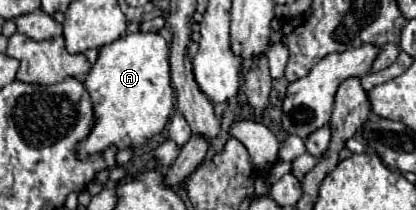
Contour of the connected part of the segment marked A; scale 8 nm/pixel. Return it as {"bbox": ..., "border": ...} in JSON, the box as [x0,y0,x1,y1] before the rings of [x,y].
{"bbox":[76,34,174,158],"border":[[[126,34],[120,40],[100,48],[98,60],[92,66],[84,86],[90,92],[96,124],[90,136],[76,146],[80,158],[102,152],[108,146],[118,146],[120,150],[134,146],[140,148],[150,136],[158,134],[172,110],[174,110],[174,90],[170,82],[170,62],[168,62],[168,42],[160,34]]]}

